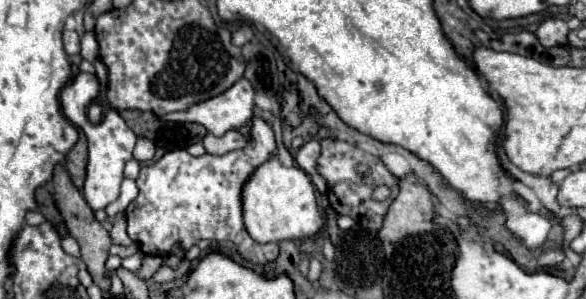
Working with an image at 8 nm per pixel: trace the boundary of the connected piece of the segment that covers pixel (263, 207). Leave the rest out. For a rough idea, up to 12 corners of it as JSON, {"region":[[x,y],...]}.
{"region":[[277,156],[243,186],[259,244],[315,238],[325,224],[311,178]]}

